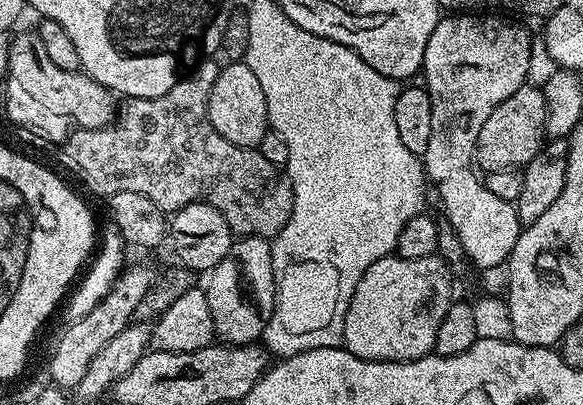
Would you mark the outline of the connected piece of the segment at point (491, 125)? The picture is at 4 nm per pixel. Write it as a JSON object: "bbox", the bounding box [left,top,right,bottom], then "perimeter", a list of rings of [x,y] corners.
{"bbox":[475,83,548,174],"perimeter":[[[531,83],[518,87],[518,91],[510,95],[510,99],[502,99],[502,103],[494,107],[494,112],[486,119],[482,131],[478,131],[475,164],[481,170],[484,168],[485,174],[503,169],[523,170],[546,144],[544,128],[547,118],[548,108],[543,88]]]}

